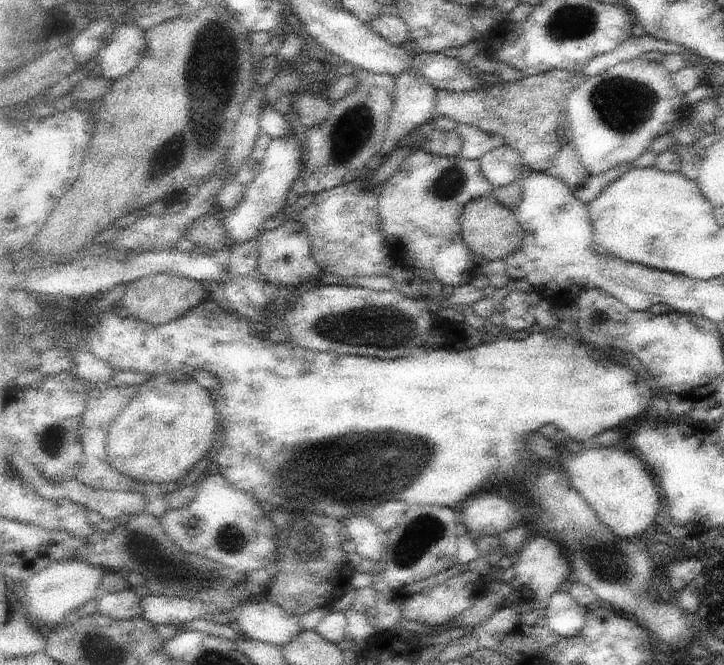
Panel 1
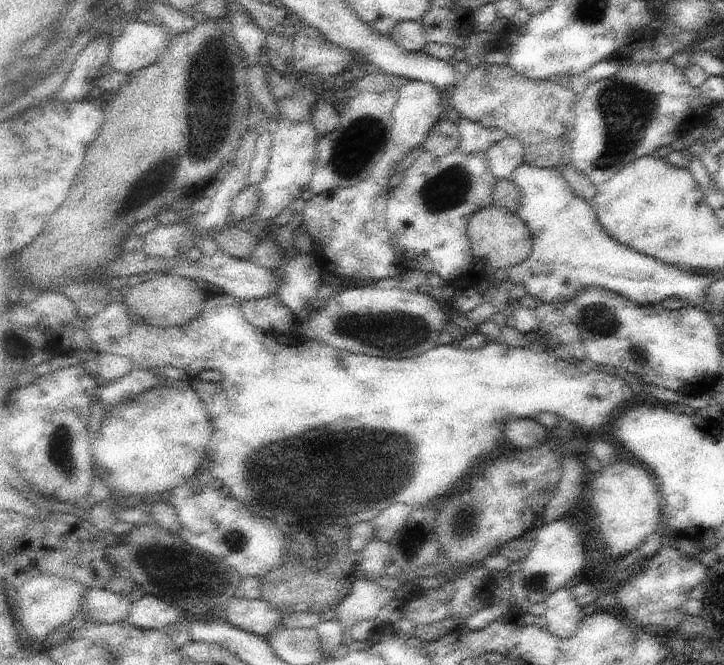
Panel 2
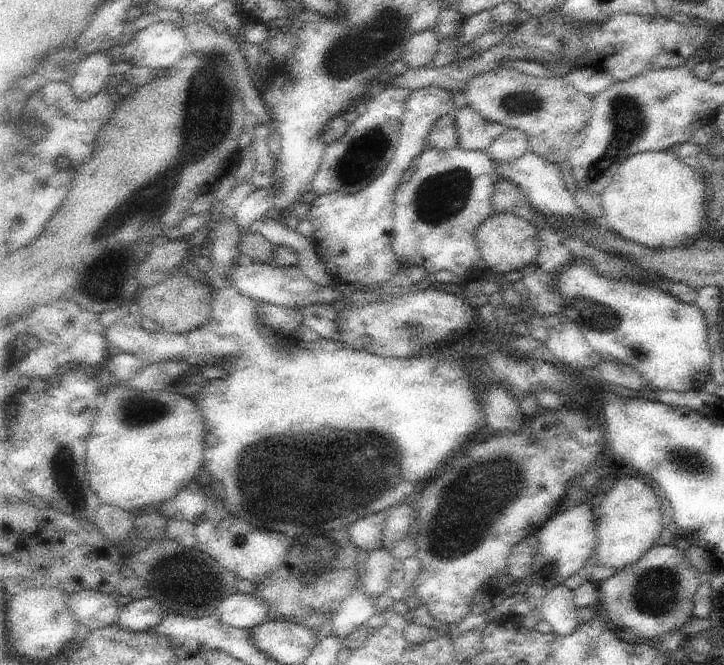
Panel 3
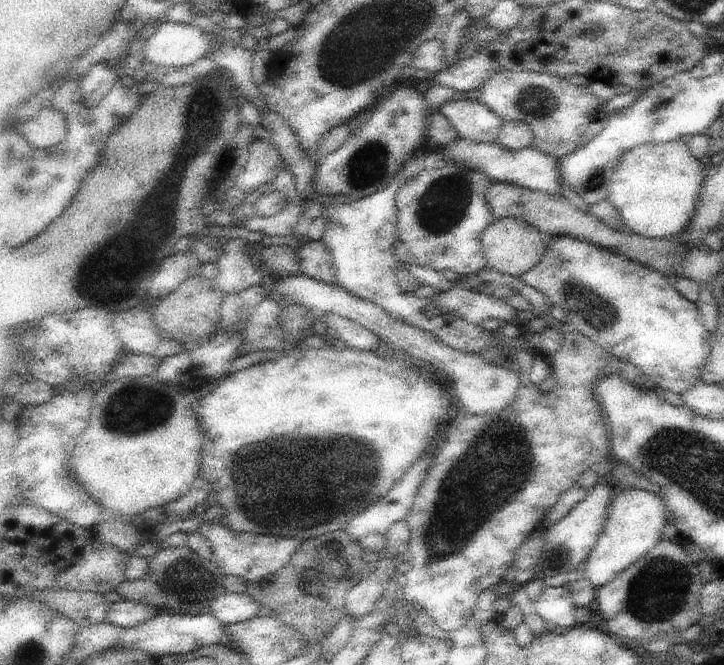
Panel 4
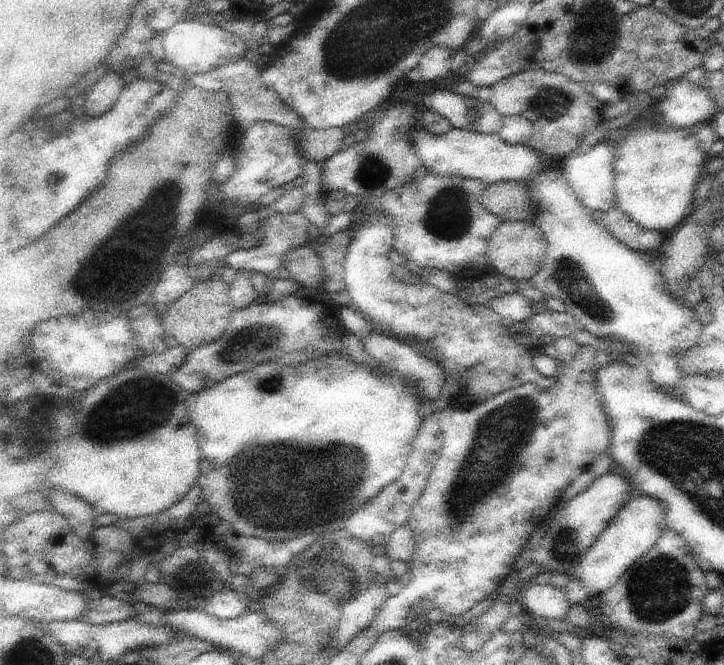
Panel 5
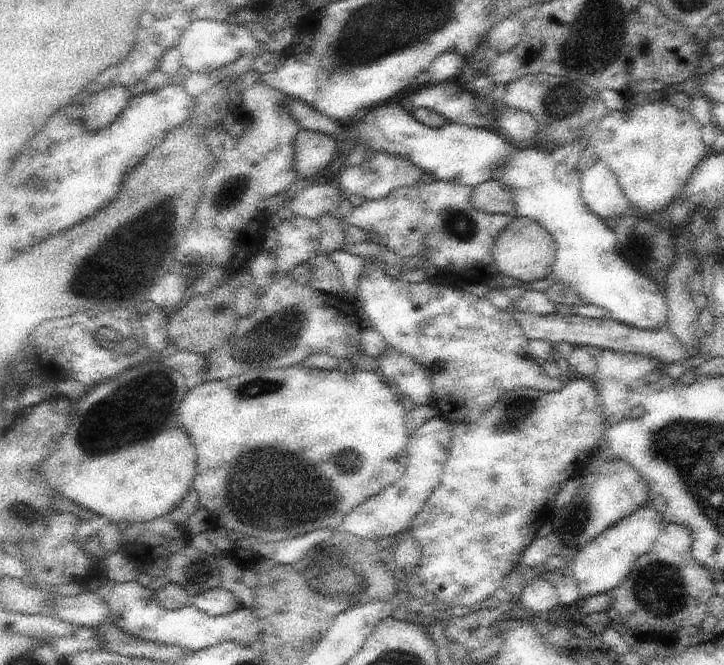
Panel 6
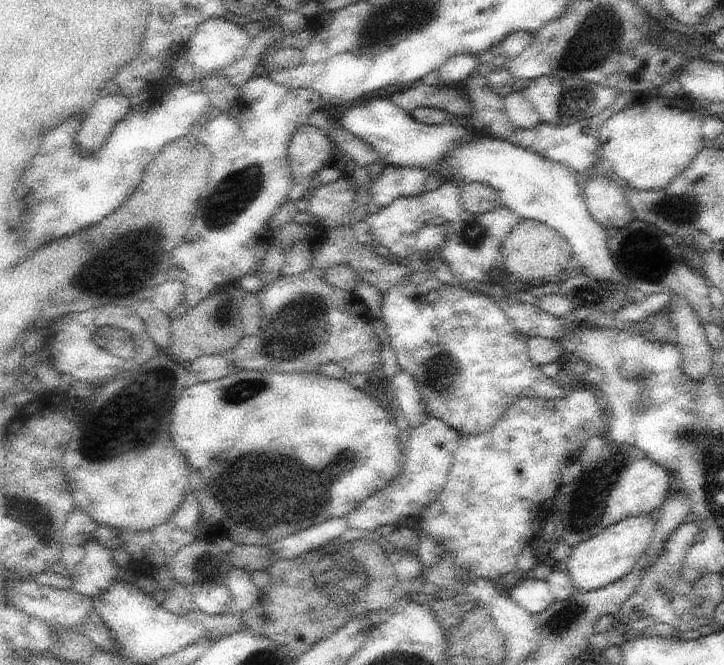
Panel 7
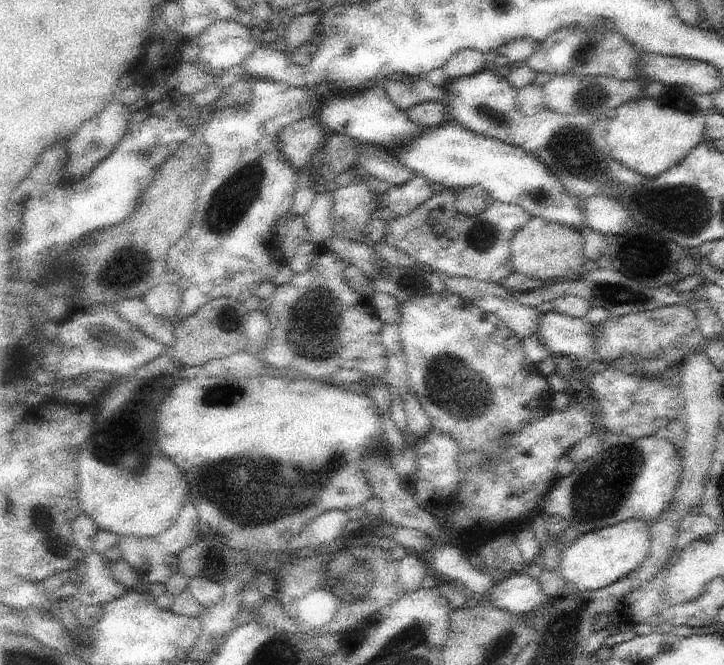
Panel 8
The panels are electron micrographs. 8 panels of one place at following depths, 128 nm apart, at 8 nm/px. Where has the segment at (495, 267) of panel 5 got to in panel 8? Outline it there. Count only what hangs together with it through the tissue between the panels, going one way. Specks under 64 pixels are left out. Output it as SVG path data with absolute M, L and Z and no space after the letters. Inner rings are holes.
M532 217L515 235L511 242L510 260L516 272L538 280L559 280L569 278L582 270L592 268L584 257L584 236L580 229Z

